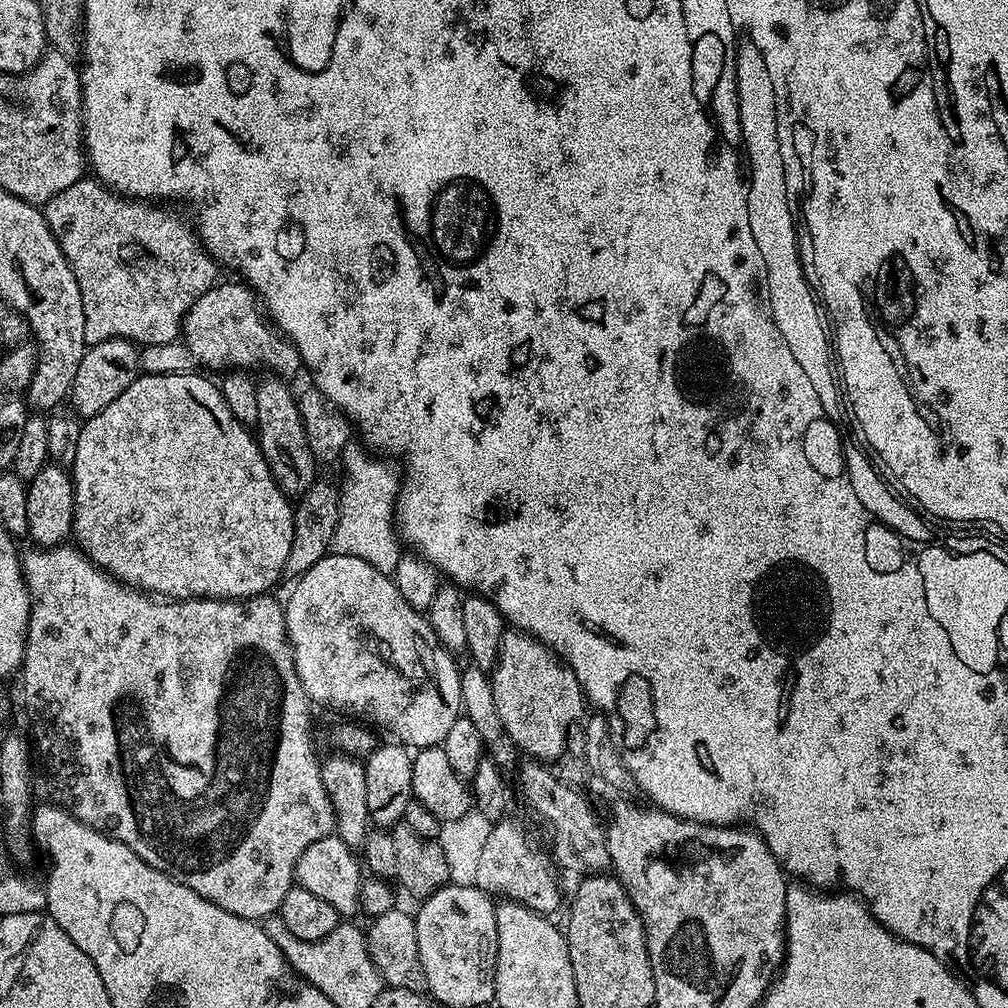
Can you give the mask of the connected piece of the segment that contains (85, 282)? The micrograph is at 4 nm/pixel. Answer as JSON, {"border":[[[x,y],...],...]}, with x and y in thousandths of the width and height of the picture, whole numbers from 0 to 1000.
{"border":[[[81,177],[77,181],[73,181],[73,185],[65,185],[65,188],[62,188],[62,192],[54,192],[54,196],[50,196],[47,202],[43,203],[42,209],[46,220],[55,232],[62,252],[71,263],[73,276],[77,280],[77,288],[81,288],[81,308],[85,312],[84,342],[90,343],[102,337],[129,337],[142,343],[174,337],[180,332],[183,313],[188,308],[188,304],[192,304],[192,300],[196,300],[196,296],[200,296],[200,292],[204,292],[204,288],[208,288],[216,281],[216,274],[214,274],[216,263],[198,241],[198,235],[195,234],[193,225],[188,219],[186,222],[177,211],[170,210],[167,206],[170,205],[159,200],[151,201],[146,198],[133,198],[130,194],[121,194],[94,177]]]}

